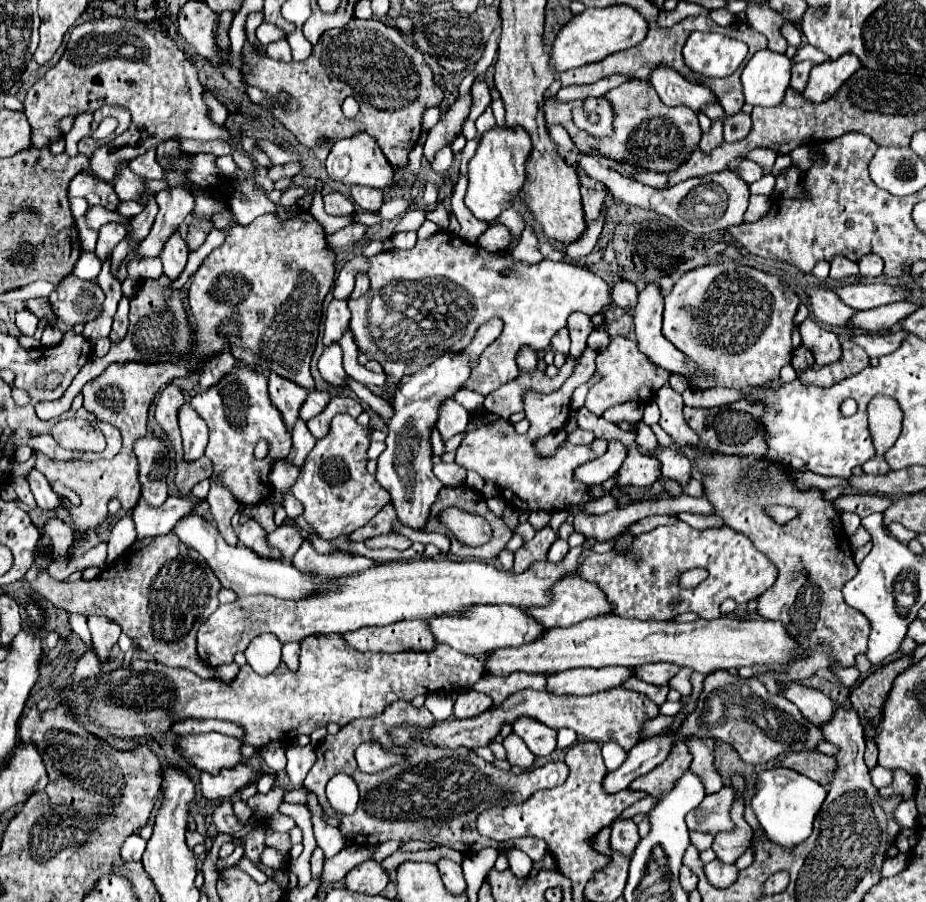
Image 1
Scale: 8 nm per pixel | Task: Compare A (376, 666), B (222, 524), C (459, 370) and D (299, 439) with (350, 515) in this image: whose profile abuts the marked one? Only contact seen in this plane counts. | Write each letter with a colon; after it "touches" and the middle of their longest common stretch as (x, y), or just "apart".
A: apart
B: apart
C: touches (382, 487)
D: touches (308, 453)

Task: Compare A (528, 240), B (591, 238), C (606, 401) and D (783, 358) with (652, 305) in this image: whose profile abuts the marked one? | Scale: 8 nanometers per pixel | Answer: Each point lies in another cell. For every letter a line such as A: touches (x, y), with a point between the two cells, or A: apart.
A: apart
B: apart
C: touches (650, 359)
D: touches (673, 344)

